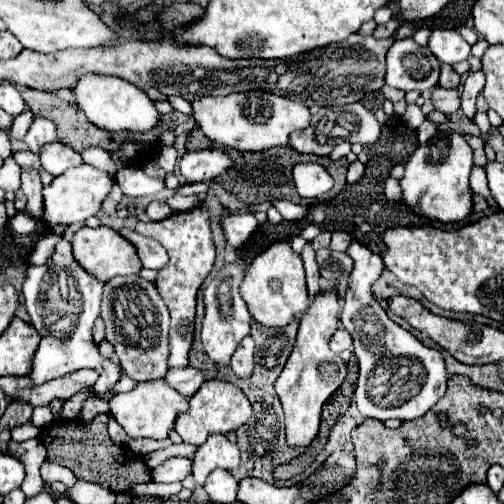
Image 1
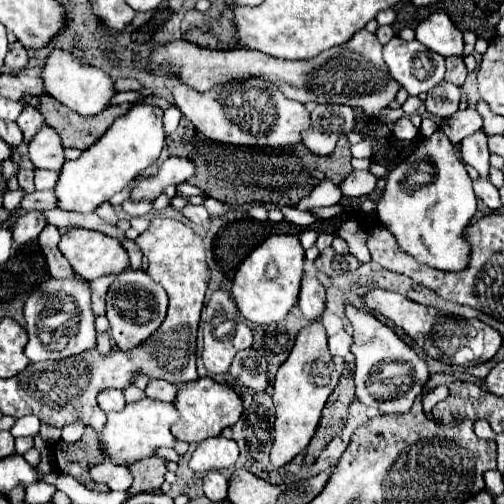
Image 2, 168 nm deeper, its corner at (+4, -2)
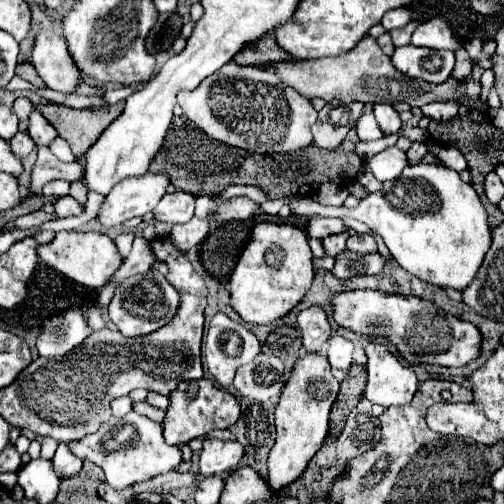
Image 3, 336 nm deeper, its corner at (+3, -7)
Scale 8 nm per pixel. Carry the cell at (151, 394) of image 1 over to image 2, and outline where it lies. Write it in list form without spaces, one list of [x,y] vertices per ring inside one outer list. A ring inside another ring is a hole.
[[[144,398],[134,404],[126,404],[120,412],[107,414],[106,424],[100,432],[100,440],[106,450],[106,458],[116,466],[130,466],[138,460],[152,458],[158,448],[174,448],[174,438],[170,434],[170,426],[176,422],[180,414],[176,414],[174,404]]]

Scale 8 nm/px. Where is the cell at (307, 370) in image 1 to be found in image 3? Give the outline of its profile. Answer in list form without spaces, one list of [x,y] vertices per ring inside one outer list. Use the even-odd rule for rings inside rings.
[[[305,353],[293,365],[291,377],[287,379],[279,403],[275,407],[277,439],[269,451],[269,487],[279,491],[293,483],[307,467],[311,457],[321,449],[329,429],[329,411],[339,393],[339,381],[331,373],[331,365],[323,353]]]

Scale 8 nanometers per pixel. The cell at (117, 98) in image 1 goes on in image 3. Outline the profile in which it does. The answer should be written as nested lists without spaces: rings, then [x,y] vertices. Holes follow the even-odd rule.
[[[41,31],[35,37],[35,47],[31,53],[31,63],[37,69],[43,83],[59,93],[75,93],[79,83],[83,83],[81,71],[73,63],[65,37],[53,31]]]

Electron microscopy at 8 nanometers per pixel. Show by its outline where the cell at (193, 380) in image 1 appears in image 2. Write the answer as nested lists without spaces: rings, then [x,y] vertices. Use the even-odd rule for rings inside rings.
[[[150,380],[146,386],[146,396],[162,402],[174,402],[176,392],[178,392],[178,386],[172,386],[170,382],[164,382],[164,380]]]

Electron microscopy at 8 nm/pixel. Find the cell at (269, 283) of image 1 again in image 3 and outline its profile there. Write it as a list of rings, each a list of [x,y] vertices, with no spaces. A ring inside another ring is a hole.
[[[257,223],[229,281],[233,309],[251,325],[265,325],[285,317],[297,307],[313,283],[311,259],[313,255],[301,229],[293,225]]]

